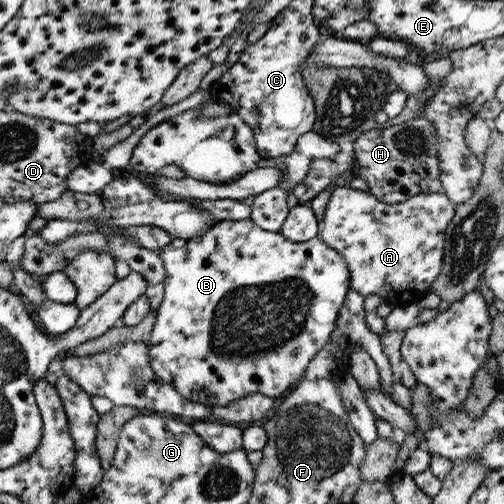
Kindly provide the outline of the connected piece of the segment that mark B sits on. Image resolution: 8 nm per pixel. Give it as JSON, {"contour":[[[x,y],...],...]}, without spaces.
{"contour":[[[251,219],[224,220],[211,225],[201,236],[189,239],[181,237],[171,237],[171,241],[163,248],[156,250],[161,264],[163,264],[164,278],[162,284],[164,293],[156,308],[155,316],[149,338],[145,341],[147,345],[147,355],[149,355],[149,365],[153,373],[159,379],[173,385],[177,392],[184,399],[189,399],[192,403],[199,403],[210,408],[213,406],[223,406],[228,402],[249,396],[249,394],[263,394],[271,398],[278,398],[285,390],[291,388],[295,380],[299,380],[309,360],[327,342],[337,316],[339,308],[345,300],[345,294],[349,290],[349,269],[345,261],[335,250],[326,245],[318,236],[305,242],[293,242],[281,236],[278,232],[265,231],[259,226],[255,226]]]}

